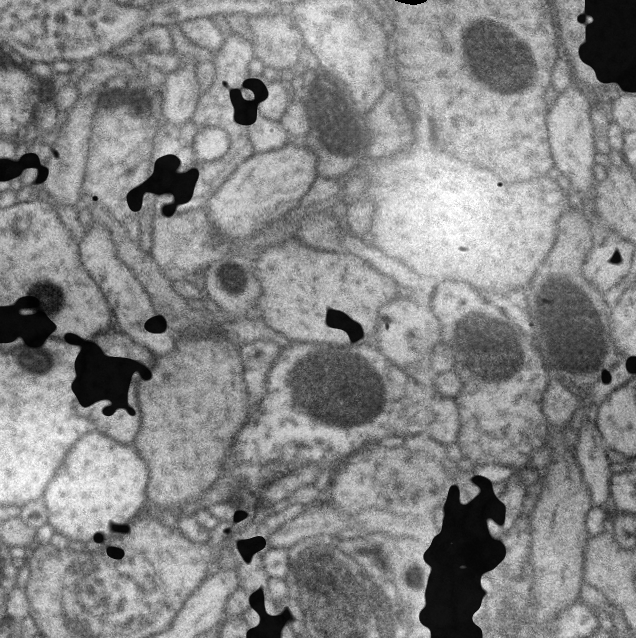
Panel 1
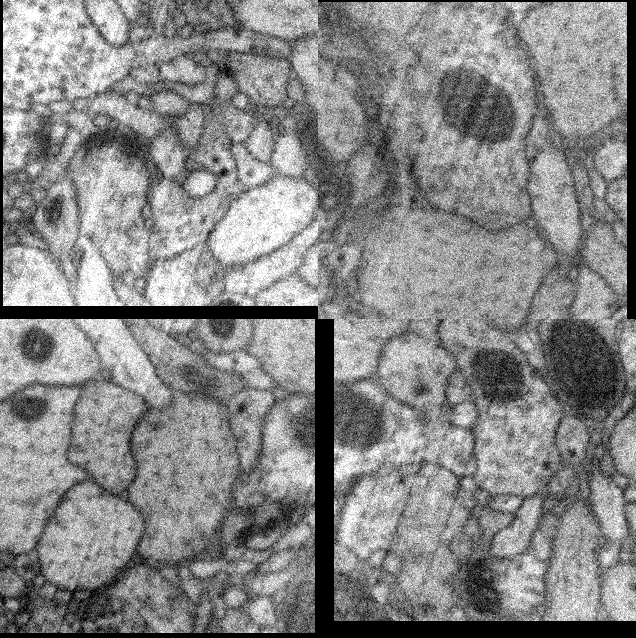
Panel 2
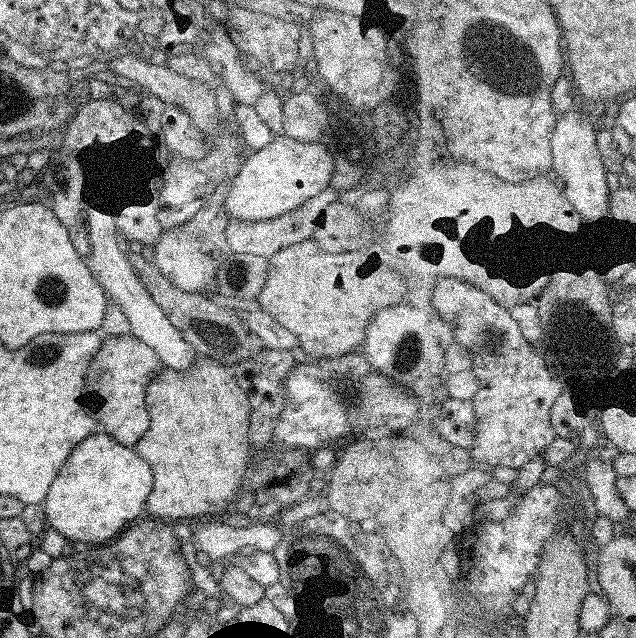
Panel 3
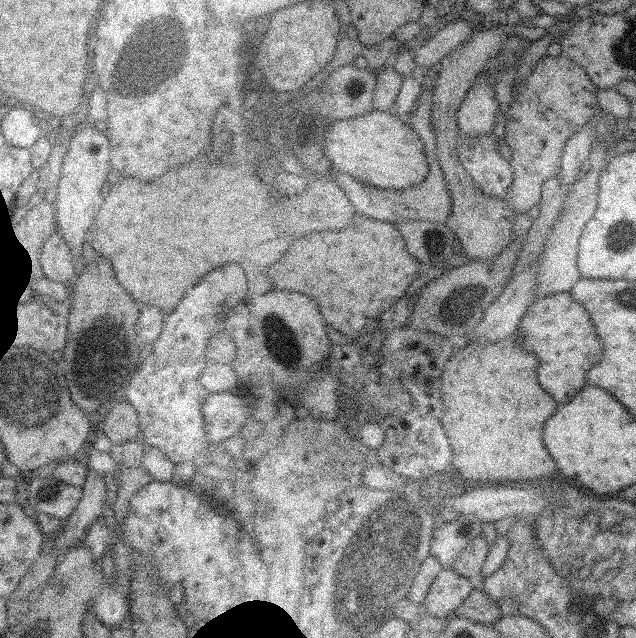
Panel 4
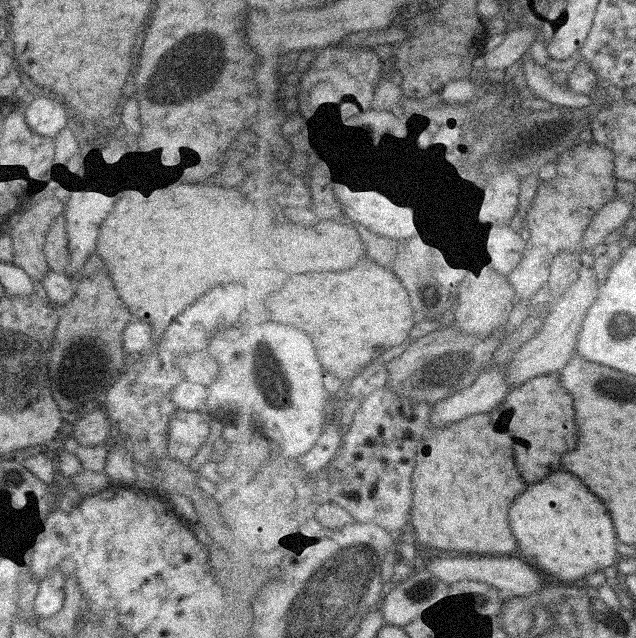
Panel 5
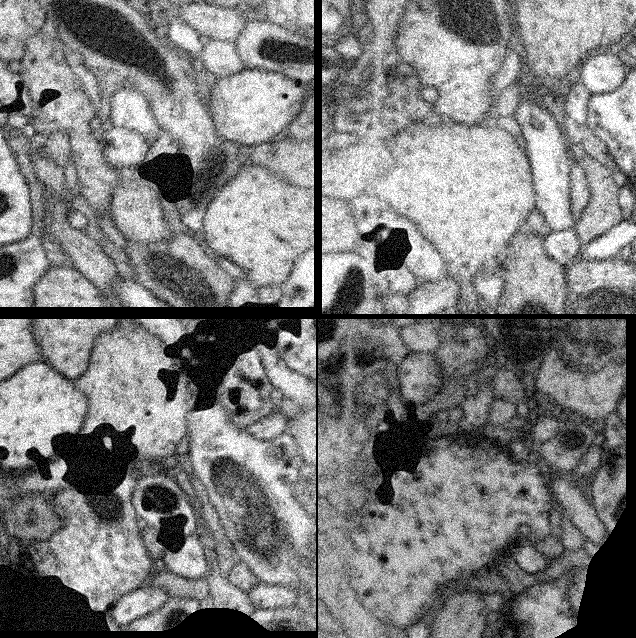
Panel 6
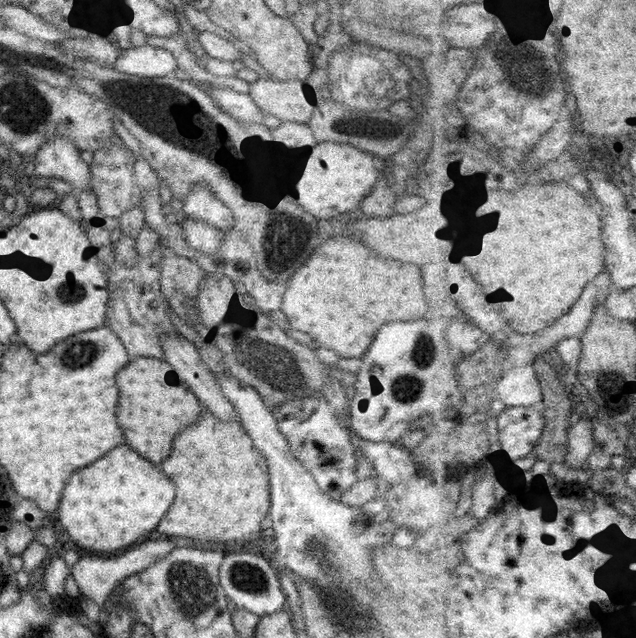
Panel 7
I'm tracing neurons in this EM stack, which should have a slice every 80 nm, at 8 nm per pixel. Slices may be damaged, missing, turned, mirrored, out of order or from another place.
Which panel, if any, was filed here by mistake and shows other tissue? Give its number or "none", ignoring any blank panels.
none

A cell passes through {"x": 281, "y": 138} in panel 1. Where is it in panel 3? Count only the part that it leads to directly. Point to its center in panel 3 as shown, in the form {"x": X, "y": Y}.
{"x": 255, "y": 133}

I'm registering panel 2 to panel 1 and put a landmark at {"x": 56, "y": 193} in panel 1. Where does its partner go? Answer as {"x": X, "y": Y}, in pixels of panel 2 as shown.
{"x": 48, "y": 234}

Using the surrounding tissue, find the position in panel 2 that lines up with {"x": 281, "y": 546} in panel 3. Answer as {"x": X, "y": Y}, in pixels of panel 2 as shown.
{"x": 274, "y": 591}

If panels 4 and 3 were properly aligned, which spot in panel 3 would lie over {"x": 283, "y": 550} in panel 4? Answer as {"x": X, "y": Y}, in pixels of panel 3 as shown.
{"x": 423, "y": 564}

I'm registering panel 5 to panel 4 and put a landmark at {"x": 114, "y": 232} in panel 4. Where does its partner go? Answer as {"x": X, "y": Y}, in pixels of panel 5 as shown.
{"x": 123, "y": 235}

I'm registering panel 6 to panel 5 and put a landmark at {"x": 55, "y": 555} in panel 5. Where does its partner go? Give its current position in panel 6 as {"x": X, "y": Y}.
{"x": 522, "y": 512}

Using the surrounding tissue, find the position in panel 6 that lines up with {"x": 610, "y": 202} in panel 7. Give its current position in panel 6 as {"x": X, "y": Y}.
{"x": 547, "y": 148}

